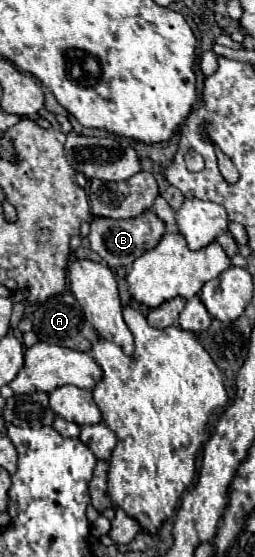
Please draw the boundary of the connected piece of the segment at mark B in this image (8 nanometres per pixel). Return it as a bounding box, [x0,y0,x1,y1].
[89,210,165,268]

